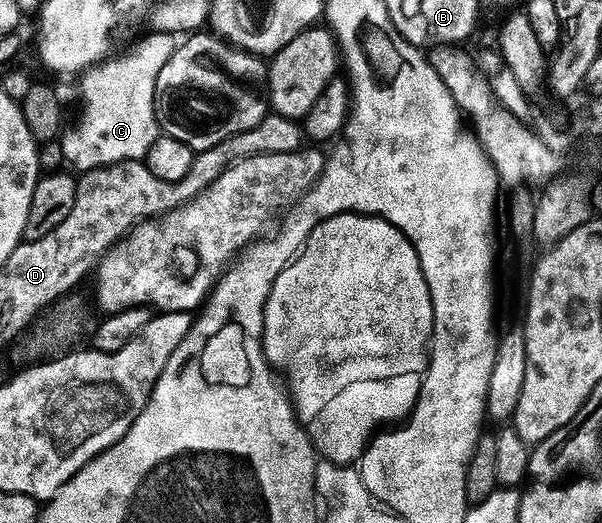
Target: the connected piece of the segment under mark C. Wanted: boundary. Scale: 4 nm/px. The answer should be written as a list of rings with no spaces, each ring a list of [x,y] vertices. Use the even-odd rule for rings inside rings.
[[[181,31],[157,32],[134,53],[114,61],[103,61],[81,76],[83,115],[78,119],[78,128],[66,131],[60,139],[63,160],[71,163],[69,166],[75,172],[91,171],[129,159],[145,160],[152,141],[160,134],[154,112],[156,77],[160,77],[160,69],[164,69],[168,57],[172,57],[183,38]]]

